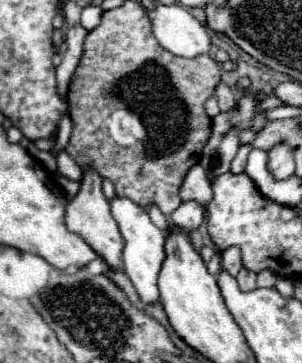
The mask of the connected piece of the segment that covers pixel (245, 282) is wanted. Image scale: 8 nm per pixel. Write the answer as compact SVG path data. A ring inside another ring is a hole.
M242 268L242 270L238 272L236 280L238 280L238 286L240 286L242 290L254 290L254 288L256 288L256 272L252 272L252 270Z

